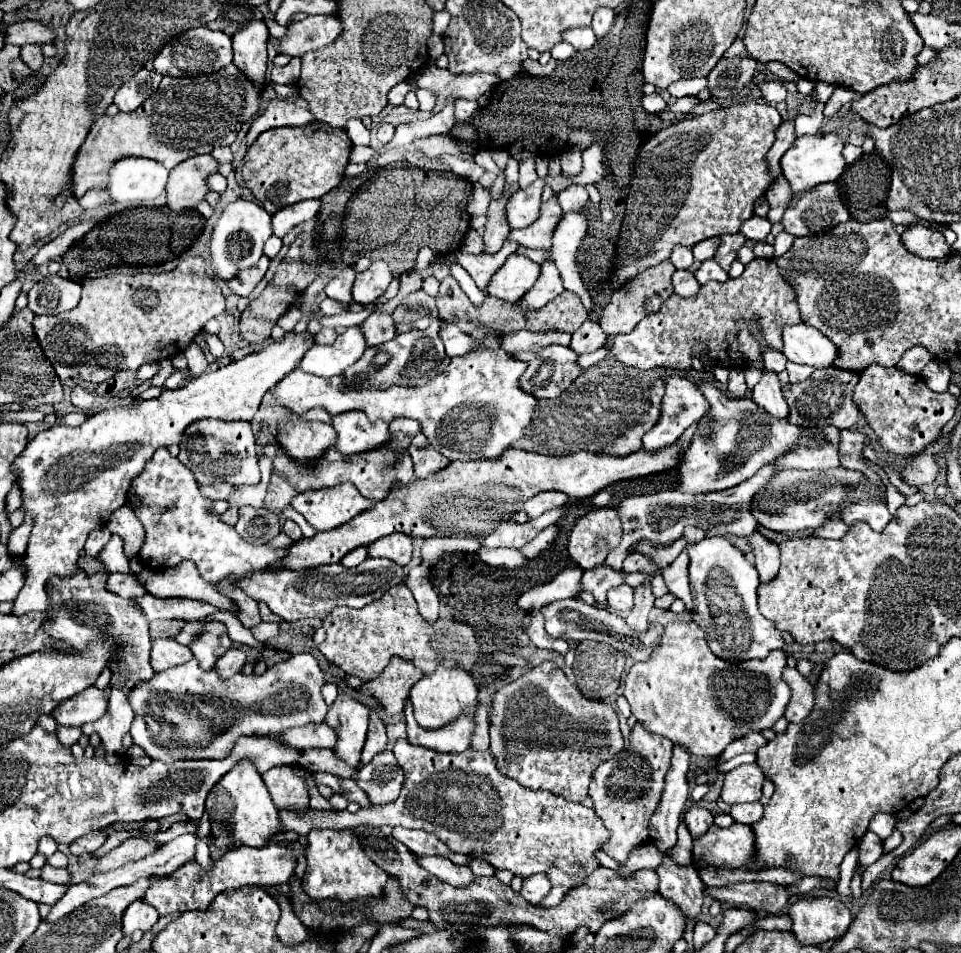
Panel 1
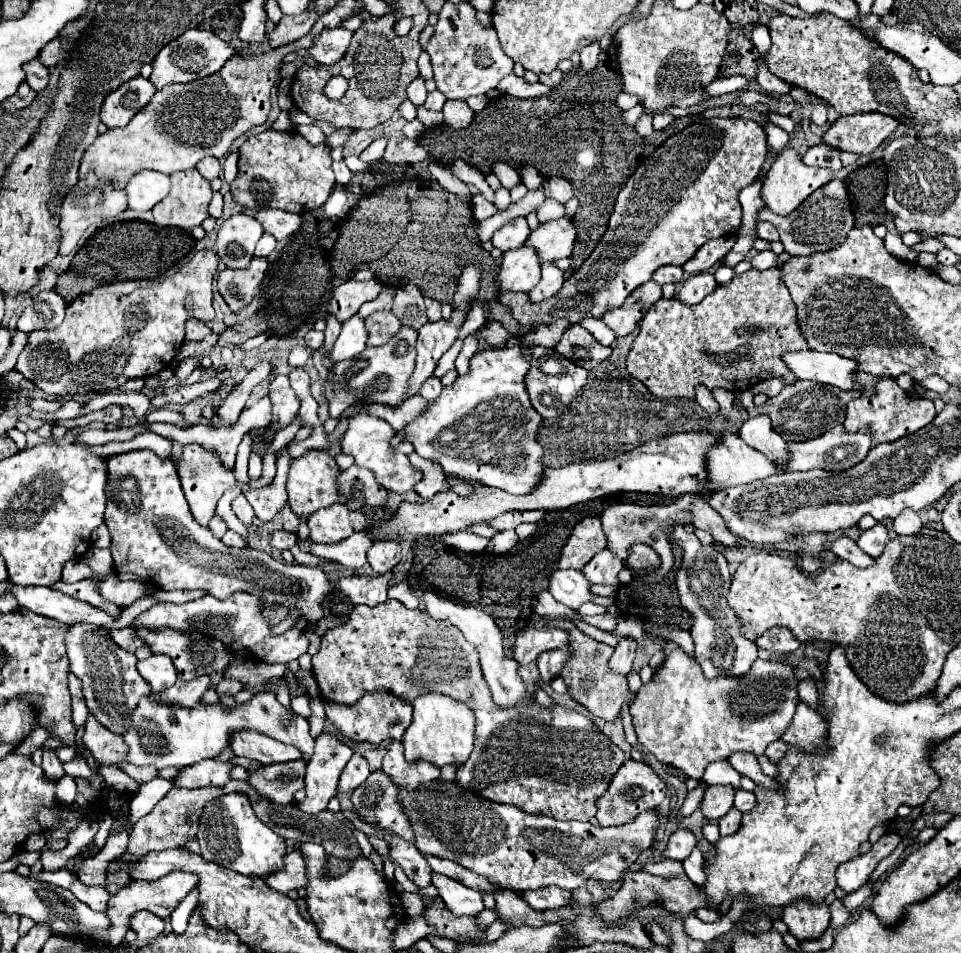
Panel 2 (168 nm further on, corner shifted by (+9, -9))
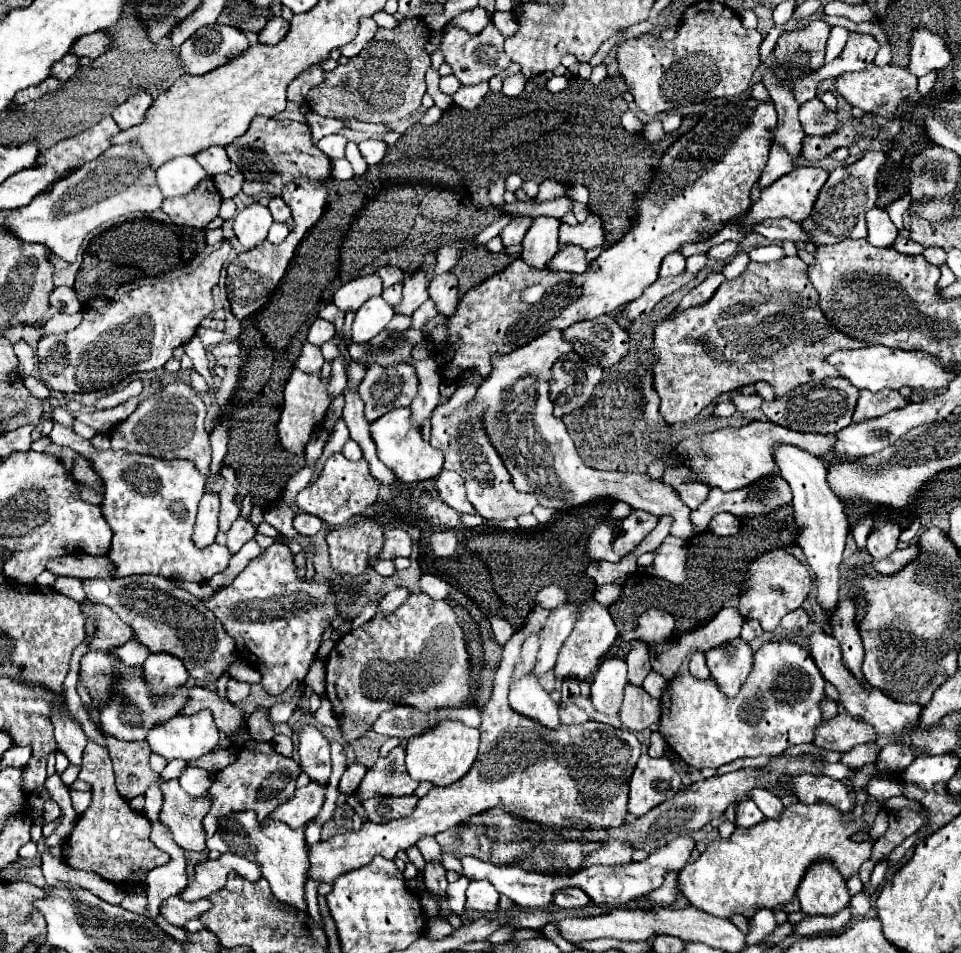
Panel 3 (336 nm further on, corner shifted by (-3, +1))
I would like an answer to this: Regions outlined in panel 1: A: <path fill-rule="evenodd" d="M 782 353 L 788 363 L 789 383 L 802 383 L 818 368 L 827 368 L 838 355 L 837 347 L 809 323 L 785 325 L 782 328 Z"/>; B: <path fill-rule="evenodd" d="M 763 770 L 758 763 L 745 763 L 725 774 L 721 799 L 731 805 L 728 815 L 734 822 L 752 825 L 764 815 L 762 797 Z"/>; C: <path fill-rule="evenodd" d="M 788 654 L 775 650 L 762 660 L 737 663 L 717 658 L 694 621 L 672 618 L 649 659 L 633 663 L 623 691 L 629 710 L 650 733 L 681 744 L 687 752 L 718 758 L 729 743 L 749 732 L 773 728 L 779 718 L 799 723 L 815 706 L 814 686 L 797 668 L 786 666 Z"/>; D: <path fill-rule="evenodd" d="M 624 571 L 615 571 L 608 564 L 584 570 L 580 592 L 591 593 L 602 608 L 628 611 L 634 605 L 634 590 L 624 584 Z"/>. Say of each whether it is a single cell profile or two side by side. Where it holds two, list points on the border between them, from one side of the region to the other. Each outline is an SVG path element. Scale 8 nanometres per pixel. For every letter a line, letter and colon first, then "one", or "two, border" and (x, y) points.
A: two, border (788, 361), (813, 366), (816, 369)
B: two, border (759, 802), (750, 801), (731, 805)
C: two, border (786, 666), (781, 671), (781, 676), (790, 688), (790, 696), (783, 716)
D: two, border (623, 584), (614, 586), (606, 594), (605, 601), (608, 607)

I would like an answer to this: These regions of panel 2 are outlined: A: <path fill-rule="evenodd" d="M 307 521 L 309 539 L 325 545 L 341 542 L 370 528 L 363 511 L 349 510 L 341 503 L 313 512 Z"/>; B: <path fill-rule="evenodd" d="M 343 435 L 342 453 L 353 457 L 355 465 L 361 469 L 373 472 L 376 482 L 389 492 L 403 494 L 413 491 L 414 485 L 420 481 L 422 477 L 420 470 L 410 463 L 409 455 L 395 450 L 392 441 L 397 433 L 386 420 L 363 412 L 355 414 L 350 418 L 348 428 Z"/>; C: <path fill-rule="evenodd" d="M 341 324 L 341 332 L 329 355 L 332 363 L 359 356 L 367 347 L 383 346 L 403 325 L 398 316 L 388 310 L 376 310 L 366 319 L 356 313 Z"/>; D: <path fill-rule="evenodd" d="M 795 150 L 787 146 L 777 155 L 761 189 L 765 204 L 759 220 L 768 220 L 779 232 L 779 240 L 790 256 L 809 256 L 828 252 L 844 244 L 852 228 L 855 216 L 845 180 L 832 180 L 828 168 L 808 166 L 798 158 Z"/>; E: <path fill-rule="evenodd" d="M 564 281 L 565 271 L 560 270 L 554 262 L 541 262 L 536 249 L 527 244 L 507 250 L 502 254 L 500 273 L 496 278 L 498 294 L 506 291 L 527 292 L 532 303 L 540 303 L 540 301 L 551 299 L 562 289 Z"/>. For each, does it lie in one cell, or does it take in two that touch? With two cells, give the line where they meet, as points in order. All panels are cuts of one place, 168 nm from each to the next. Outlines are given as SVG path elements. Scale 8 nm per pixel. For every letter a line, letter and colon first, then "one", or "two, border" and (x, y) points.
A: one
B: one
C: two, border (365, 319), (367, 333), (367, 346)
D: two, border (830, 178), (785, 216), (778, 215), (768, 207), (765, 207)
E: two, border (541, 262), (539, 264), (540, 279), (527, 293)

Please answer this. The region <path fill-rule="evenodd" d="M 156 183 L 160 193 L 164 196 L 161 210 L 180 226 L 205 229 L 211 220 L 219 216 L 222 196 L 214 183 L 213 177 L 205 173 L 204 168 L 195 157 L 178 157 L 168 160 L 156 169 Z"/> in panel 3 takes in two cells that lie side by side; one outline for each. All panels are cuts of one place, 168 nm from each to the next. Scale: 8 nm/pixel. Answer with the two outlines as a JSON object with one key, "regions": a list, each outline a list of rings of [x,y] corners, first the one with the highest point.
{"regions":[[[[178,157],[168,160],[156,169],[156,183],[160,193],[164,196],[164,199],[178,196],[185,196],[190,193],[191,190],[199,187],[199,182],[207,176],[204,168],[200,166],[200,163],[196,161],[195,157]]],[[[207,175],[199,182],[199,187],[185,196],[164,199],[161,210],[174,224],[205,229],[219,216],[222,199],[213,177]]]]}

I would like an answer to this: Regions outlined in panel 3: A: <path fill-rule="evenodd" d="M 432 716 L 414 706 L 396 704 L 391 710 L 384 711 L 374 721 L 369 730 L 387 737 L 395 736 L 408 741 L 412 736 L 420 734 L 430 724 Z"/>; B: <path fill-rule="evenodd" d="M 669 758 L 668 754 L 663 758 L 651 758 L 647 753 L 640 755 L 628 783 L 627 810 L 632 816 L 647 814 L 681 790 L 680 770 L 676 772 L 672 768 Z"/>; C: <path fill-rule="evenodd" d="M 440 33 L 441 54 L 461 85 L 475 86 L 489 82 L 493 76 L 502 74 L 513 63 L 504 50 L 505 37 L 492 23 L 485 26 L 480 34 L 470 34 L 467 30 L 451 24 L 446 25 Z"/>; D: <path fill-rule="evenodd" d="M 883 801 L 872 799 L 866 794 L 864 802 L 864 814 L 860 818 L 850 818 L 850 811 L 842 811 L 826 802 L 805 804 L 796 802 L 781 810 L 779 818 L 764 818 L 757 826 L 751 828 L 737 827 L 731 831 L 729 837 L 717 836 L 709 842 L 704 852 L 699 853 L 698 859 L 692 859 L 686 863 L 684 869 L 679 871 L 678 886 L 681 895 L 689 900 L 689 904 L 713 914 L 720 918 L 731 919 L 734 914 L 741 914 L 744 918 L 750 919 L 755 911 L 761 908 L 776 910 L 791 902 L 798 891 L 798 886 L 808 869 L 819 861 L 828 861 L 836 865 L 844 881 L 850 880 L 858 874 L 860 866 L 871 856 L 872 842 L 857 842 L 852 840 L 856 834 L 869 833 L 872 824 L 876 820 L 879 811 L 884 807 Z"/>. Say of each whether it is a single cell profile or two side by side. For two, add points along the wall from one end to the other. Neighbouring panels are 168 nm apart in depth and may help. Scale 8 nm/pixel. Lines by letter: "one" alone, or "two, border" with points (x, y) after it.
A: one
B: one
C: one
D: one

